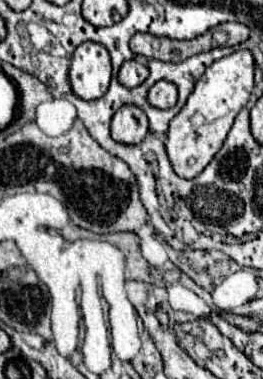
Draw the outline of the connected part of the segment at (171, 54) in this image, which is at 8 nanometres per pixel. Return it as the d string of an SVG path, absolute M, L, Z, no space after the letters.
M213 30L205 32L203 36L191 38L191 40L175 40L165 36L153 36L153 34L135 34L131 38L131 50L133 54L155 58L163 62L181 62L189 56L195 56L199 52L207 52L215 48L217 42L213 38Z

